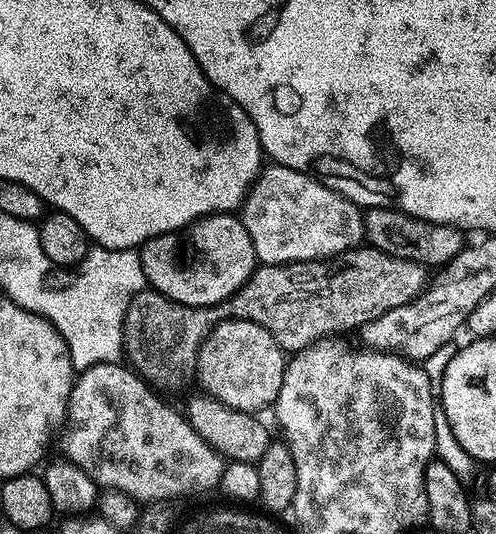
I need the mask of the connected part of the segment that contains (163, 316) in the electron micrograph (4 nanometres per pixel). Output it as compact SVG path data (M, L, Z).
M357 247L348 249L345 253L340 253L337 257L331 258L330 263L327 260L322 261L295 261L294 263L286 263L285 265L260 265L250 275L250 279L246 279L246 283L231 297L222 302L218 302L212 306L186 306L182 303L175 302L174 299L168 298L164 294L156 292L151 287L145 287L133 297L128 304L128 310L124 315L124 346L123 356L126 358L127 364L131 366L135 372L139 373L153 389L164 391L169 389L170 392L176 393L183 387L184 381L192 381L194 377L194 366L196 364L196 356L200 350L200 345L205 338L208 337L210 331L215 325L219 325L222 321L249 321L250 323L258 323L258 327L262 327L266 331L270 331L270 335L274 339L274 343L278 343L281 349L285 351L295 351L297 349L305 349L307 345L312 345L315 341L321 341L323 337L331 337L333 335L348 335L348 332L359 331L366 323L370 323L374 319L378 319L382 315L386 315L386 311L394 311L394 307L402 307L406 303L414 300L419 293L424 292L426 288L425 266L407 261L406 259L398 259L386 255L382 251L371 247Z

